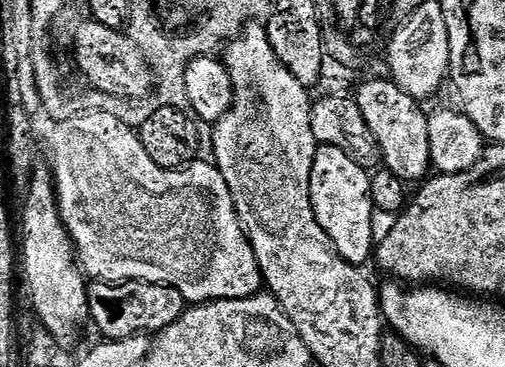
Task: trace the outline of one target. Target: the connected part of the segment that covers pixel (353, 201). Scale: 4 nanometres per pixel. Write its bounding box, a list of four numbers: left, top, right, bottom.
[311,145,375,267]

